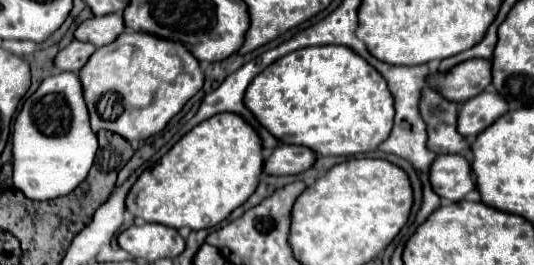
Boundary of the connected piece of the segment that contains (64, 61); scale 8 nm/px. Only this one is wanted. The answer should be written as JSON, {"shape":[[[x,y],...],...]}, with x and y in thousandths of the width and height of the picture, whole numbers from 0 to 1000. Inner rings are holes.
{"shape":[[[137,151],[122,189],[114,189],[103,219],[103,249],[107,264],[129,264],[129,272],[144,272],[148,257],[155,257],[155,242],[167,226],[167,211],[178,196],[174,166],[159,166],[148,151]]]}

